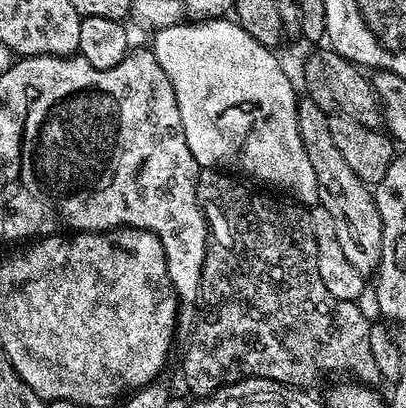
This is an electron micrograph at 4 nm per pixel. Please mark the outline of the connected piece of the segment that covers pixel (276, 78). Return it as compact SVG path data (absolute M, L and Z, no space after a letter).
M229 17L190 20L157 31L153 38L156 60L160 68L164 68L164 76L168 76L172 92L176 92L188 152L192 152L199 167L217 168L247 179L255 178L250 179L255 183L267 182L270 186L279 186L291 194L289 197L295 203L306 208L319 205L316 172L312 172L308 152L304 152L304 143L300 140L300 128L296 128L299 95L294 94L294 86L285 68L278 63L277 53L259 44Z

